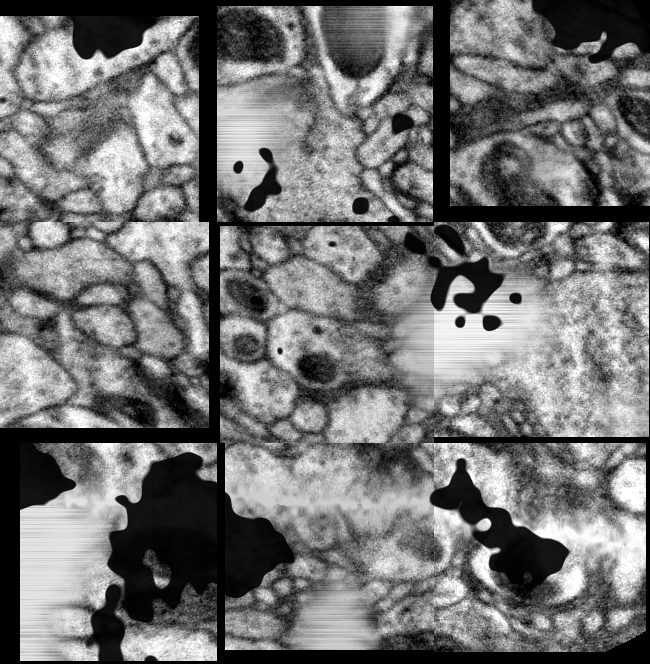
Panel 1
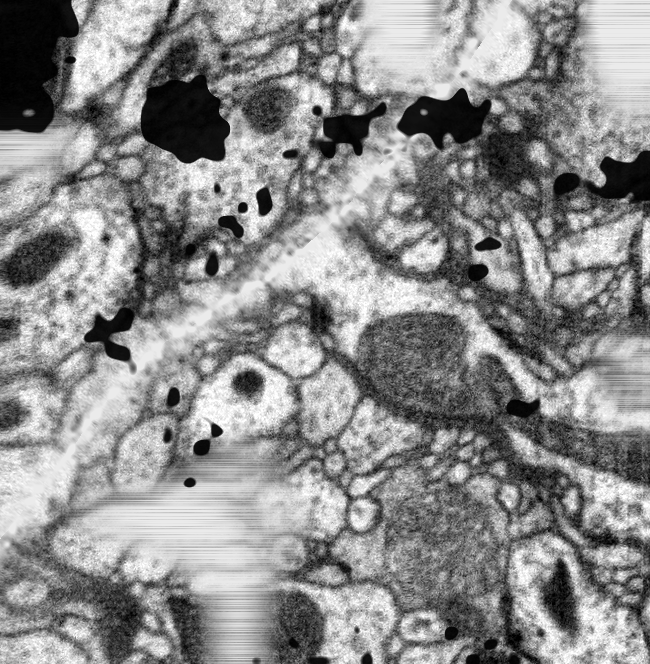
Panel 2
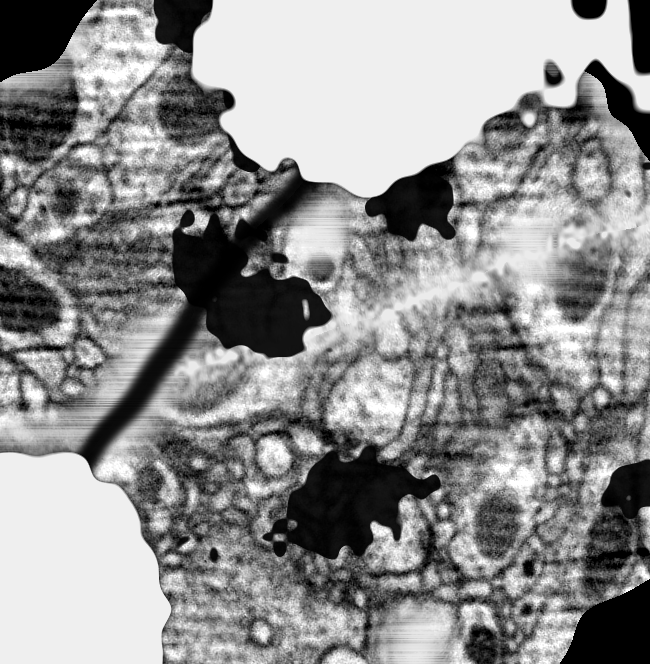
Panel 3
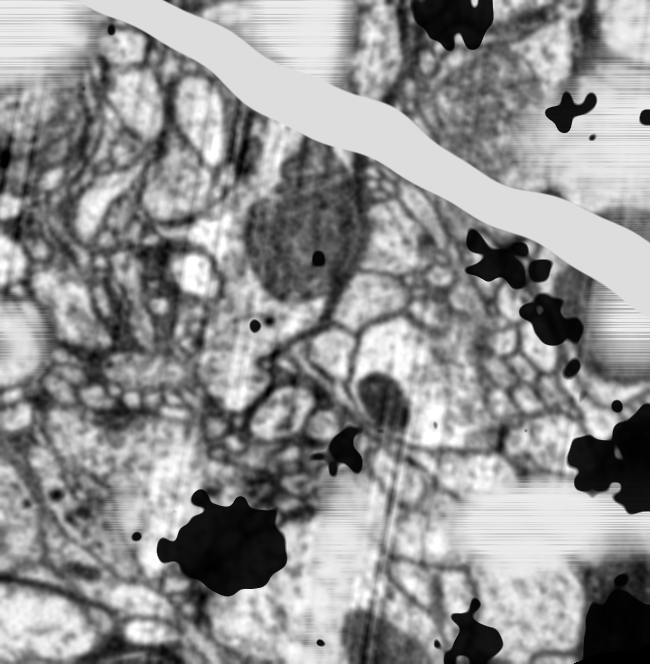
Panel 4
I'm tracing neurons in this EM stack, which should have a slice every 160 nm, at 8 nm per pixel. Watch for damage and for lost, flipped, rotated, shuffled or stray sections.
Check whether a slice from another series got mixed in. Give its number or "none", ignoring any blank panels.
none

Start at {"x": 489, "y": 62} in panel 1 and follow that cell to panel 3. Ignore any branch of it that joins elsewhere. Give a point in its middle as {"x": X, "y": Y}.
{"x": 35, "y": 397}

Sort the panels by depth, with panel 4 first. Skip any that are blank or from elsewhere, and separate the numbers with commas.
4, 2, 3, 1

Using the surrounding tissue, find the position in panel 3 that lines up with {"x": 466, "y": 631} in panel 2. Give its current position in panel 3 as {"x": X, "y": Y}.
{"x": 43, "y": 211}

